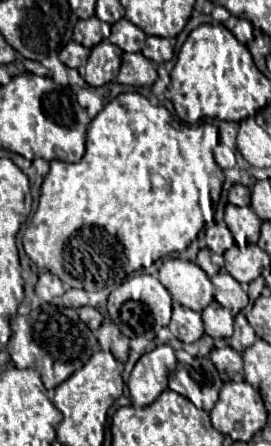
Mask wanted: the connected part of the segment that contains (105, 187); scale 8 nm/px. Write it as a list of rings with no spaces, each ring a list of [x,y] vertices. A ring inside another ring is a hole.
[[[135,91],[117,95],[91,121],[89,131],[87,131],[87,151],[85,151],[83,159],[77,161],[77,163],[63,163],[63,161],[57,161],[57,159],[51,161],[51,171],[47,173],[47,177],[43,179],[43,185],[41,185],[39,207],[37,207],[37,211],[33,214],[31,222],[25,231],[25,235],[23,235],[25,253],[29,255],[29,259],[39,269],[47,269],[49,273],[57,275],[63,281],[63,285],[79,287],[79,289],[85,289],[85,291],[99,291],[103,287],[121,285],[123,279],[127,275],[131,275],[133,271],[139,271],[143,267],[143,263],[153,263],[153,261],[157,261],[161,257],[167,257],[169,253],[185,251],[189,247],[189,243],[193,239],[197,239],[197,233],[211,225],[211,222],[214,222],[214,204],[217,204],[220,199],[224,183],[223,170],[217,165],[213,156],[213,150],[218,143],[218,128],[215,125],[211,125],[211,123],[200,123],[196,126],[187,125],[187,123],[179,121],[177,117],[173,117],[165,107],[151,105],[147,97],[143,97],[141,93],[135,93]]]

